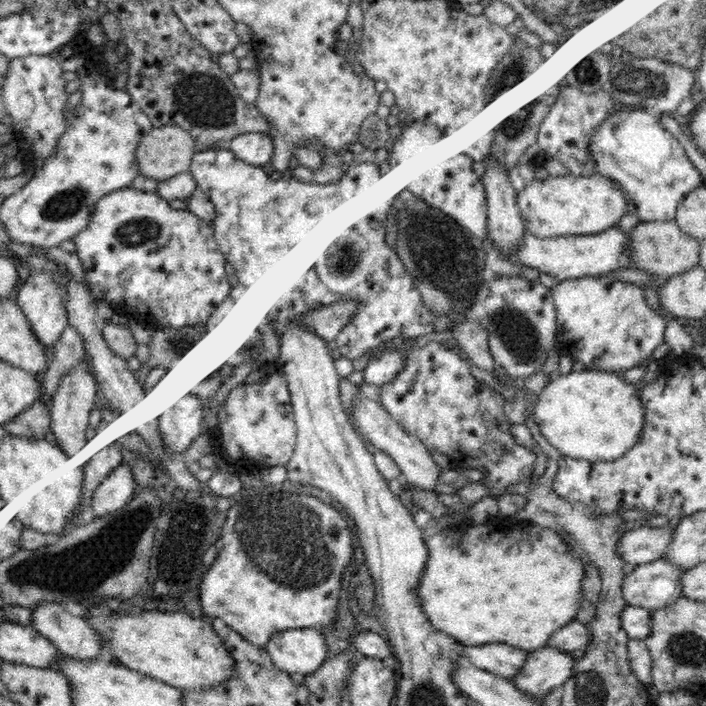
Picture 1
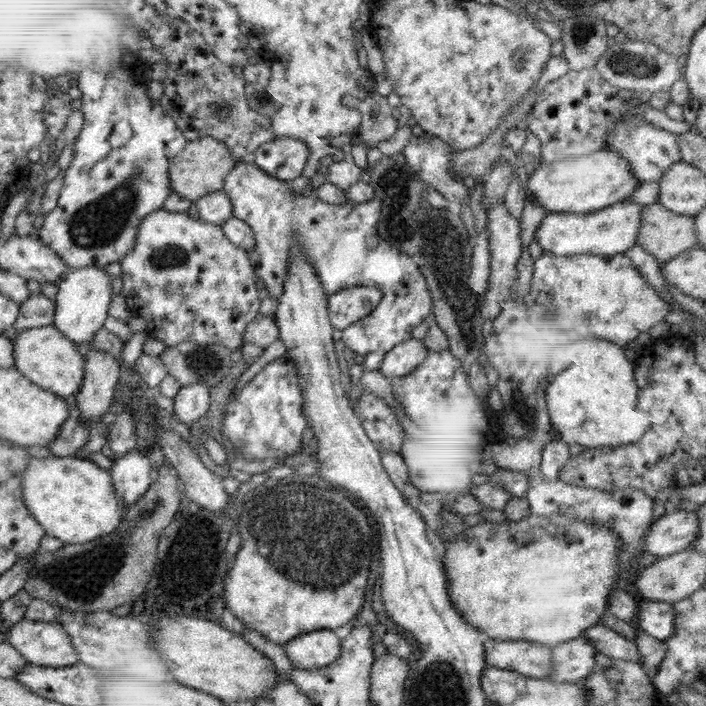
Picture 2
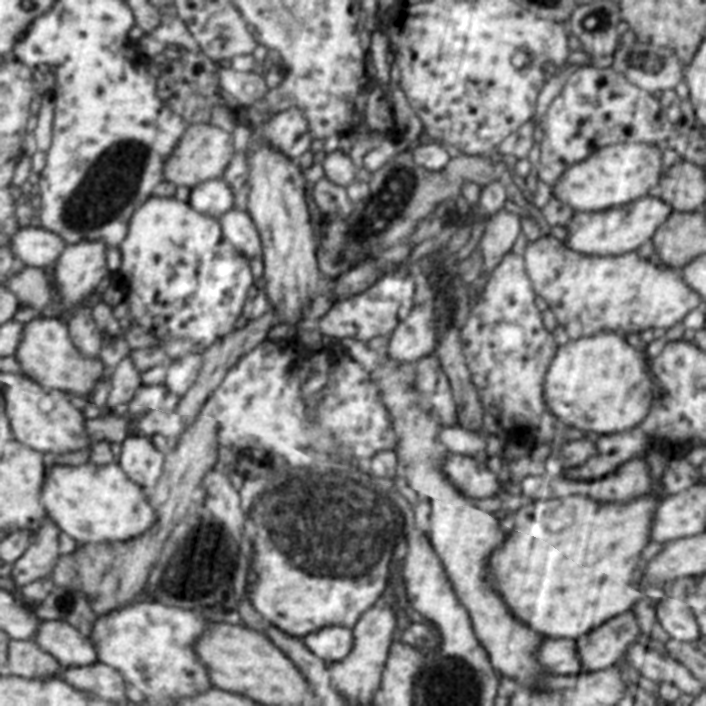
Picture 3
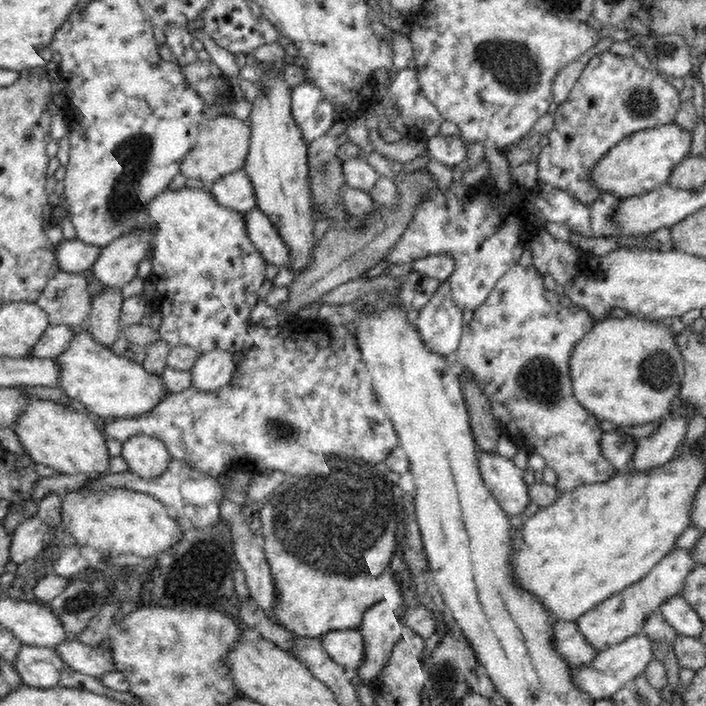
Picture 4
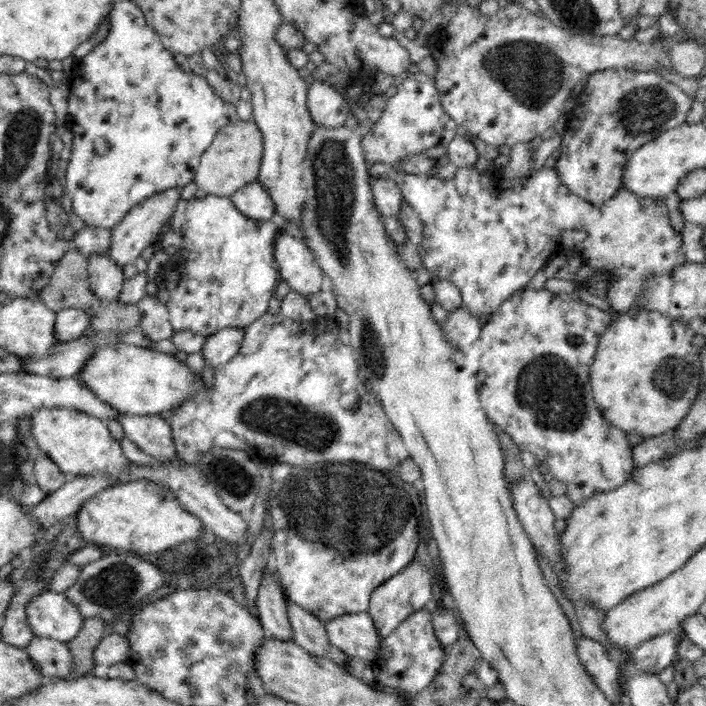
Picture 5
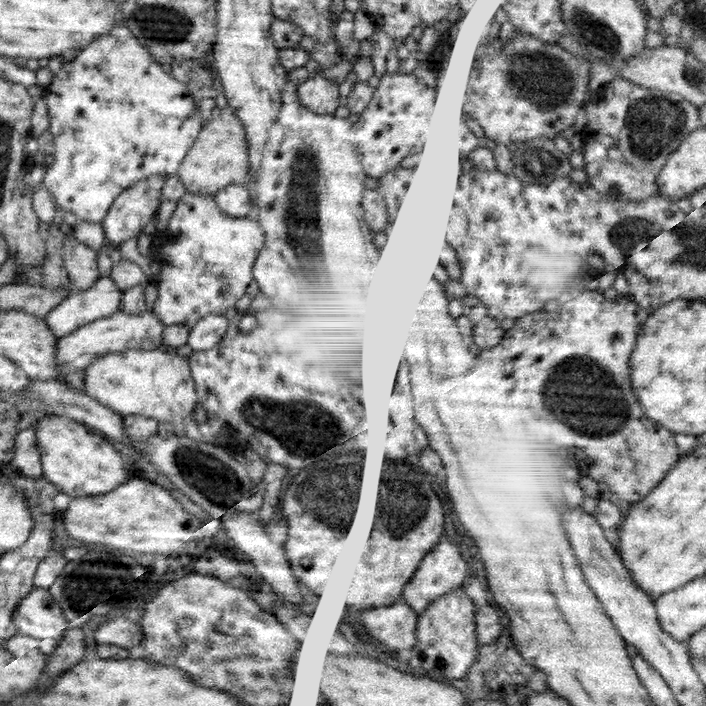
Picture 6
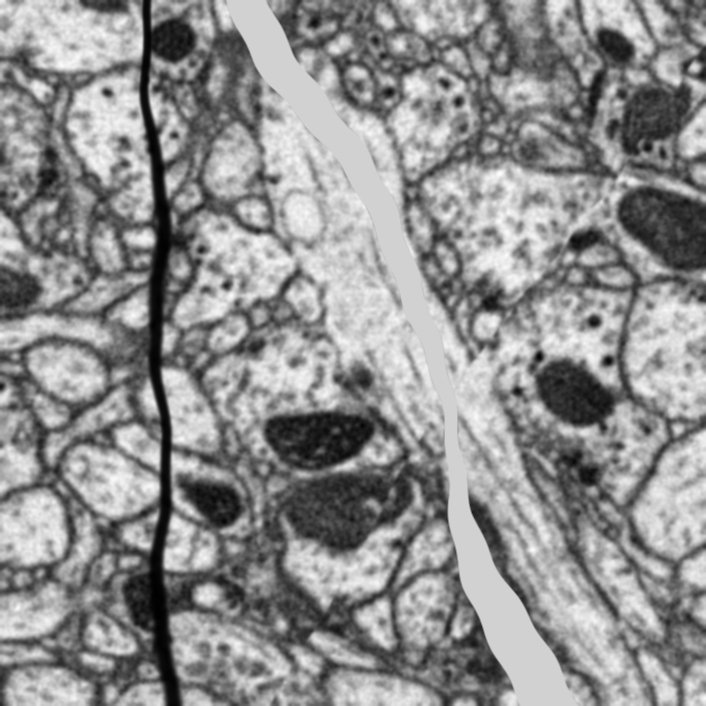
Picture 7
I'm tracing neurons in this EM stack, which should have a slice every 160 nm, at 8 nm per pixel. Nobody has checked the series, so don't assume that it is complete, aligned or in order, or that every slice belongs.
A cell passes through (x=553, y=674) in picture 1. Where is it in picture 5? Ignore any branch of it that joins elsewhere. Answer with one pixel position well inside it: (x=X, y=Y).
(x=651, y=613)

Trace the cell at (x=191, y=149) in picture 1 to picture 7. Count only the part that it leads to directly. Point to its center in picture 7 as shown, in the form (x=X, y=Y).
(x=233, y=171)

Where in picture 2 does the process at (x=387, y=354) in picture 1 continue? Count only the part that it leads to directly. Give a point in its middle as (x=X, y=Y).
(x=400, y=361)

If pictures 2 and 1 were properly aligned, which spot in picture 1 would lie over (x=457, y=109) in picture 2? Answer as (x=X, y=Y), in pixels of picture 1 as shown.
(x=461, y=110)

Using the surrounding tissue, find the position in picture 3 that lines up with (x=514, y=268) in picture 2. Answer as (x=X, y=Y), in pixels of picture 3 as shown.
(x=512, y=272)

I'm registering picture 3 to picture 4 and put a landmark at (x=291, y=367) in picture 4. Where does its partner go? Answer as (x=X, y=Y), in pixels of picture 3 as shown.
(x=286, y=374)

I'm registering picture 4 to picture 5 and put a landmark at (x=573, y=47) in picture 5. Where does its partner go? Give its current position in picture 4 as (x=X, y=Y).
(x=567, y=37)

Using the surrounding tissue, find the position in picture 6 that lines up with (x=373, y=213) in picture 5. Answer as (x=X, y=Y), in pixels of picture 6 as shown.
(x=340, y=212)

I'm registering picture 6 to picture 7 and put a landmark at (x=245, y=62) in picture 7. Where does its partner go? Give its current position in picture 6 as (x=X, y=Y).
(x=257, y=48)

